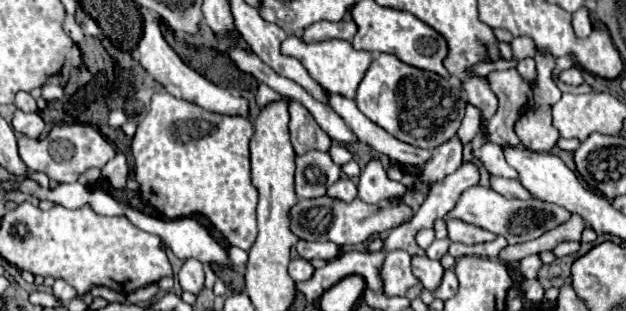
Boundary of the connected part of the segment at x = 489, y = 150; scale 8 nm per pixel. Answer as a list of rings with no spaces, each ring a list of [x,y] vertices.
[[[484,143],[478,149],[472,149],[472,159],[480,161],[492,175],[498,177],[510,177],[510,179],[518,179],[518,173],[506,163],[502,147],[496,143]]]

